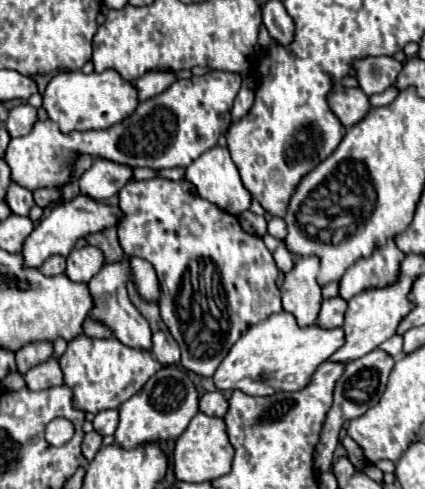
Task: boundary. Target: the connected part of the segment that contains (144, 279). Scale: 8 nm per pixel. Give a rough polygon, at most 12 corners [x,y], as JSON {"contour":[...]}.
{"contour":[[129,257],[133,283],[143,301],[159,299],[153,265]]}

